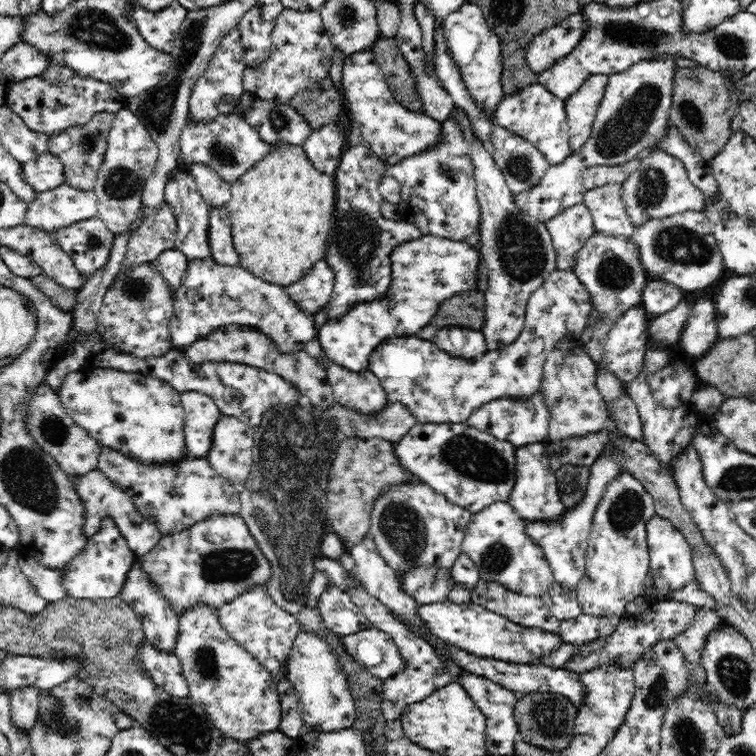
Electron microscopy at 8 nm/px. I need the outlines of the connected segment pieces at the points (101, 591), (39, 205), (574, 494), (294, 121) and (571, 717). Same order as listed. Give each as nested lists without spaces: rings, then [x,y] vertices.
[[[112,517],[101,520],[100,530],[91,538],[81,553],[78,553],[61,572],[60,584],[68,597],[74,599],[112,599],[120,596],[122,584],[138,557],[130,549],[125,536],[122,535],[117,522]]]
[[[64,183],[54,190],[39,193],[36,200],[28,204],[25,224],[53,232],[75,222],[96,217],[97,212],[98,197],[94,190],[80,190]]]
[[[566,464],[554,471],[554,475],[562,503],[568,509],[584,501],[591,476],[589,467]]]
[[[253,95],[251,109],[243,114],[245,120],[272,146],[278,143],[302,145],[313,132],[302,114],[288,104],[266,101]]]
[[[526,693],[518,697],[514,717],[518,723],[518,738],[522,741],[546,749],[553,754],[570,746],[574,738],[575,718],[578,707],[560,693]]]

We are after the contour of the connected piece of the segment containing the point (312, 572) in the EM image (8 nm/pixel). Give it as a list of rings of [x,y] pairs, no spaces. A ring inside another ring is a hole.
[[[305,397],[300,398],[300,404],[296,408],[278,404],[262,416],[260,426],[254,428],[253,466],[243,488],[252,495],[252,514],[246,514],[246,522],[250,522],[250,532],[252,530],[264,532],[263,537],[257,537],[257,540],[261,542],[261,549],[267,554],[268,561],[272,565],[272,578],[270,582],[266,582],[265,588],[274,603],[285,612],[295,616],[304,606],[315,608],[330,583],[326,572],[315,570],[313,562],[320,557],[318,544],[322,540],[328,522],[324,518],[327,512],[325,493],[328,491],[330,470],[337,453],[338,442],[344,437],[362,437],[362,439],[378,437],[394,443],[402,436],[406,436],[410,428],[417,424],[414,414],[400,402],[388,402],[388,406],[380,412],[380,416],[365,416],[337,402],[326,410],[320,410]]]

